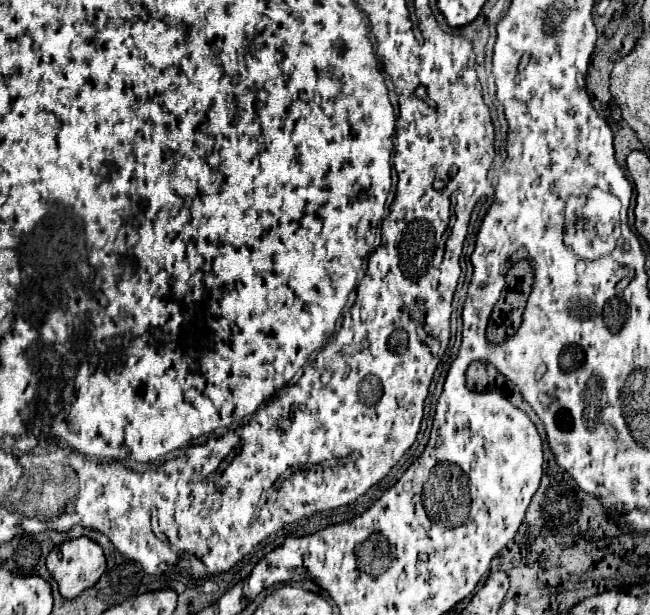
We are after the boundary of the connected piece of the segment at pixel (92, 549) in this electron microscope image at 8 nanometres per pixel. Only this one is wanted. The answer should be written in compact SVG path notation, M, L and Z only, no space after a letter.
M80 536L56 546L48 554L46 566L58 582L60 594L76 598L100 580L106 570L106 558L98 542Z

